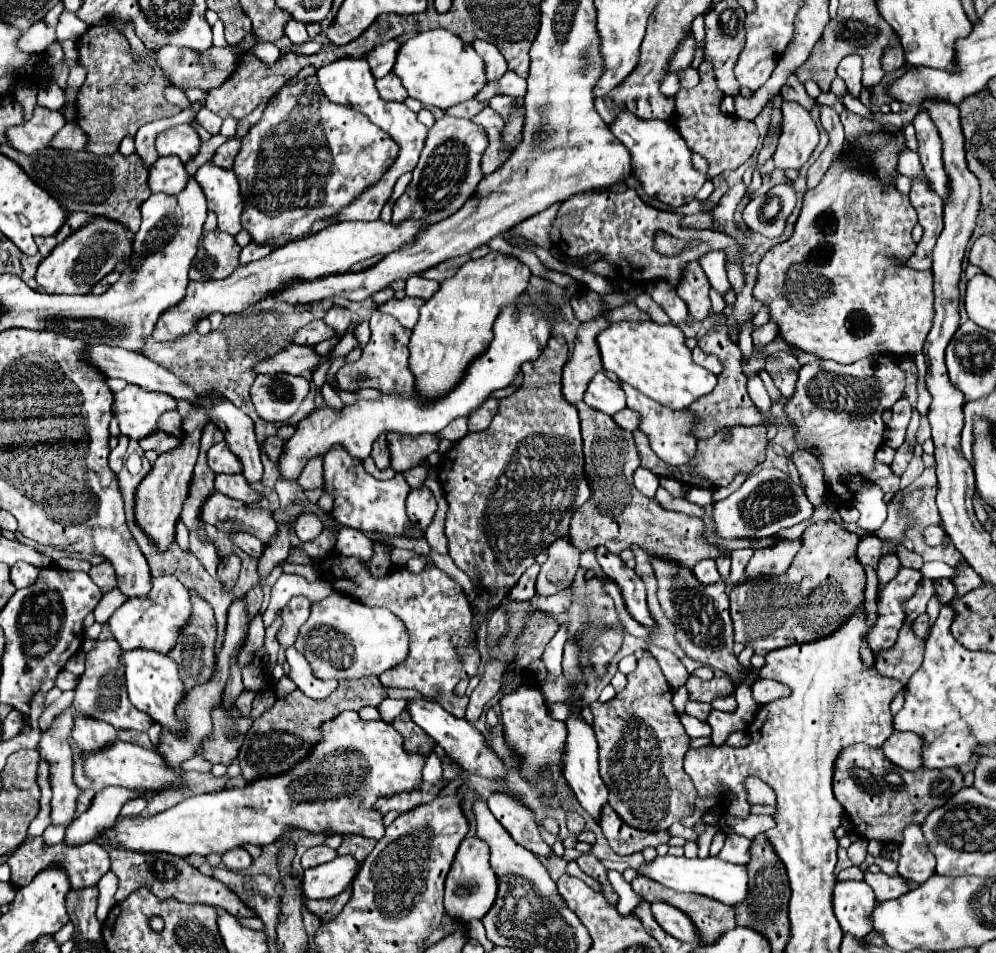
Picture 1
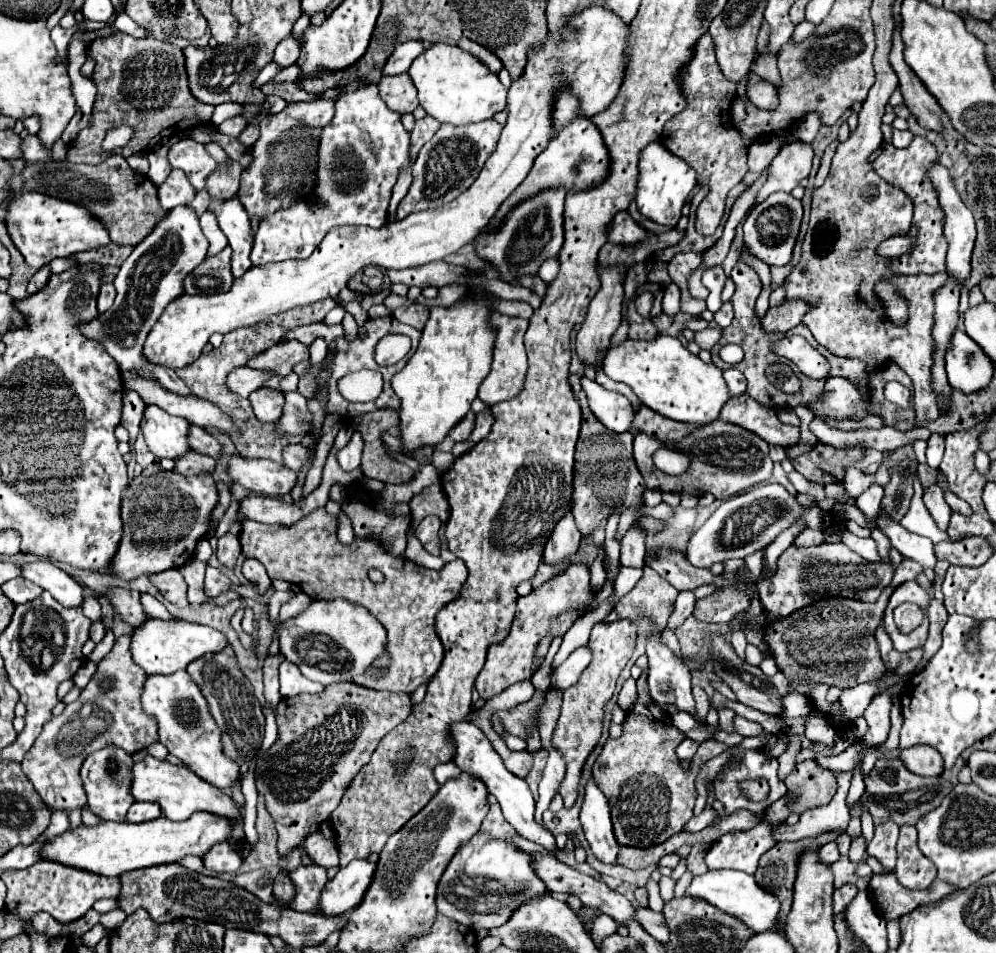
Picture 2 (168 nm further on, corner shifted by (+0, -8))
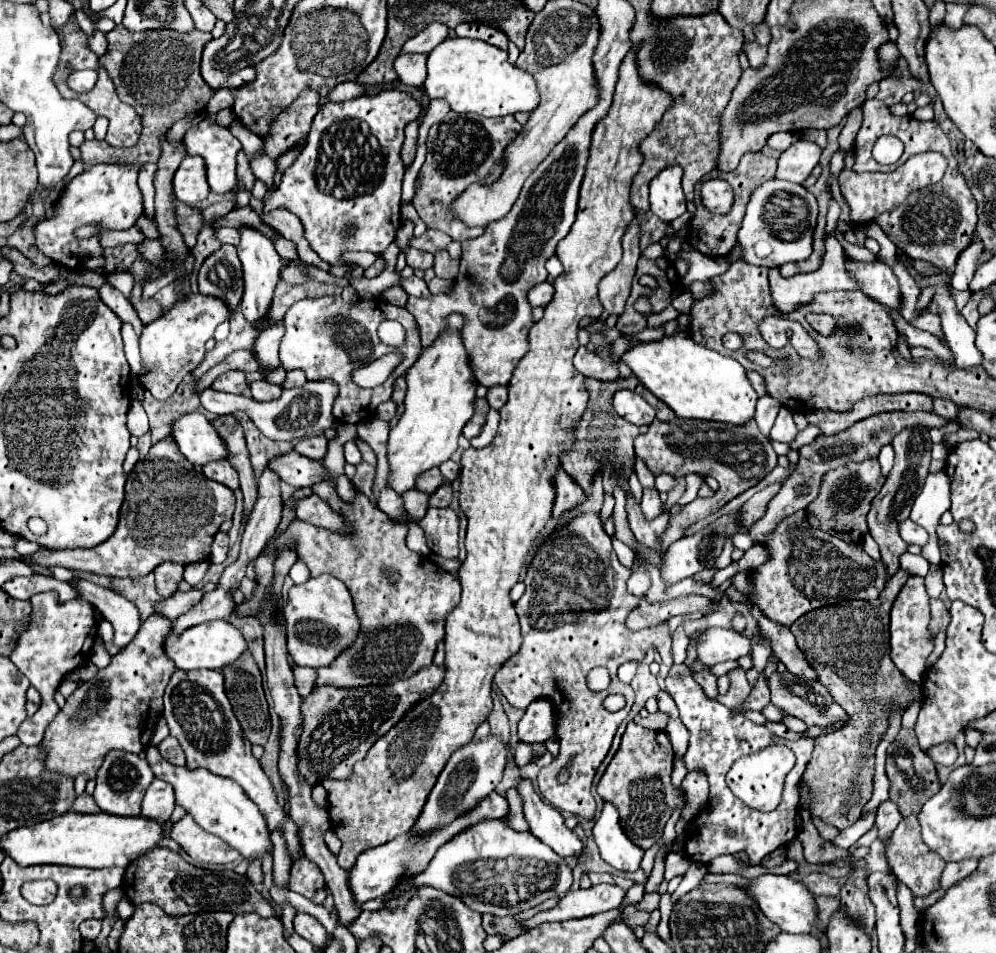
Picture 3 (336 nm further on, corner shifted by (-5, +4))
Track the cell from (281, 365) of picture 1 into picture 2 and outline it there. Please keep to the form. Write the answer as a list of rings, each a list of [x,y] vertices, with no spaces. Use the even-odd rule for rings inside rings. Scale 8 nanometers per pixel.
[[[238,367],[228,375],[228,387],[240,397],[248,397],[252,391],[260,389],[268,379],[272,379],[272,371],[260,371],[252,367]]]

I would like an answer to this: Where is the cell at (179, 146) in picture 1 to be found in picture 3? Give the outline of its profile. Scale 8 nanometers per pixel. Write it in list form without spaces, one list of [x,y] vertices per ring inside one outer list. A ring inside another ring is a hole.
[[[203,119],[201,123],[197,123],[195,127],[191,127],[185,133],[183,143],[185,143],[189,155],[199,155],[199,157],[205,159],[205,163],[207,163],[207,179],[209,179],[209,185],[211,185],[213,193],[227,195],[227,193],[233,193],[237,189],[235,169],[237,169],[237,153],[241,151],[241,143],[231,135],[229,129],[219,127],[209,119]]]

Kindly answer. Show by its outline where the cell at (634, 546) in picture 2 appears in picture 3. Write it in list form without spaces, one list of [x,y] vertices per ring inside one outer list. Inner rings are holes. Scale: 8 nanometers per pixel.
[[[643,489],[643,499],[641,499],[643,515],[645,517],[657,517],[661,513],[661,501],[659,501],[659,491],[657,489]]]

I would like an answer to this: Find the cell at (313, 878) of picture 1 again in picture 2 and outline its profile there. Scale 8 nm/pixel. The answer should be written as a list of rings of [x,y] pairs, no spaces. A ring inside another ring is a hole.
[[[354,859],[346,867],[340,867],[334,879],[326,883],[320,893],[318,907],[326,915],[342,915],[352,911],[358,901],[362,901],[362,893],[366,885],[370,885],[370,877],[374,875],[374,863],[364,859]]]

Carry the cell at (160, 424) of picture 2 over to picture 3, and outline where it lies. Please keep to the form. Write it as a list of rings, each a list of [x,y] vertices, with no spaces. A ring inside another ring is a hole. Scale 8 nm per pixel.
[[[189,413],[173,423],[171,431],[181,453],[193,465],[207,465],[229,457],[225,441],[219,437],[211,421],[201,413]]]

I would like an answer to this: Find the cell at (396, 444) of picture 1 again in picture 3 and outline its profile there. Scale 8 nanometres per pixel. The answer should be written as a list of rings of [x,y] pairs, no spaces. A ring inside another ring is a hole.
[[[389,399],[389,401],[381,403],[381,405],[379,405],[379,409],[377,409],[377,417],[379,417],[379,419],[383,419],[383,421],[391,421],[395,415],[397,415],[397,405],[395,405],[395,401],[393,401],[393,399]]]

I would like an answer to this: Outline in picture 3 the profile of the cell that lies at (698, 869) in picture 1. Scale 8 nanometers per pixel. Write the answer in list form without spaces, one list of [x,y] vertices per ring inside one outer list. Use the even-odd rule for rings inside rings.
[[[761,875],[759,879],[751,881],[747,891],[759,903],[765,917],[777,923],[785,933],[811,933],[815,929],[817,921],[815,895],[803,883],[795,881],[791,875]]]

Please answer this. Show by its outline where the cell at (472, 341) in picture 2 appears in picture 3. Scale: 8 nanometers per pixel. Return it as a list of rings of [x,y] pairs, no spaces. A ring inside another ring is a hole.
[[[453,315],[449,319],[449,331],[439,335],[435,347],[423,349],[419,361],[405,375],[409,385],[405,411],[397,425],[389,431],[387,441],[387,485],[399,495],[415,489],[415,481],[421,473],[439,467],[441,463],[451,459],[451,455],[457,451],[461,429],[473,415],[477,381],[471,375],[471,367],[467,365],[467,353],[459,337],[459,325],[463,325],[463,317]]]

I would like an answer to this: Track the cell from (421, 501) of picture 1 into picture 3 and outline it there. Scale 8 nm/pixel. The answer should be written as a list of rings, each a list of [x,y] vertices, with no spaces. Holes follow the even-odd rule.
[[[429,507],[417,525],[425,531],[427,545],[435,555],[441,555],[445,559],[459,557],[459,515],[451,507]]]

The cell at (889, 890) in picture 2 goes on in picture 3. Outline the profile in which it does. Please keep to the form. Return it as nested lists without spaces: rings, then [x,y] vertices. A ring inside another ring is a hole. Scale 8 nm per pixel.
[[[967,859],[967,861],[959,861],[959,863],[947,863],[943,877],[941,877],[941,887],[949,889],[951,885],[955,885],[957,881],[965,879],[967,875],[971,875],[979,865],[979,859]]]

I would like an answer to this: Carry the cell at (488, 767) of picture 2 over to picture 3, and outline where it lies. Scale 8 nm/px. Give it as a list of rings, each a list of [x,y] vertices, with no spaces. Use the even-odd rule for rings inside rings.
[[[519,779],[515,787],[523,797],[525,819],[531,827],[531,833],[545,845],[549,845],[557,855],[575,857],[581,861],[581,857],[585,855],[585,845],[571,829],[565,827],[561,813],[541,801],[529,779]]]

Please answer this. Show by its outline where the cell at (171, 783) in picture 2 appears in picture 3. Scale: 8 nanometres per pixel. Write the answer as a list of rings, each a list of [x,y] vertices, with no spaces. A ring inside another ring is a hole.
[[[147,747],[147,761],[151,763],[151,769],[157,779],[163,779],[175,787],[177,805],[181,805],[187,813],[195,817],[195,821],[209,833],[219,835],[223,841],[227,841],[233,849],[237,849],[243,857],[261,859],[265,853],[273,851],[271,835],[267,831],[265,817],[259,813],[259,807],[243,793],[235,781],[227,781],[223,777],[215,777],[213,773],[207,773],[203,769],[191,771],[185,767],[175,767],[167,763],[157,747]]]

